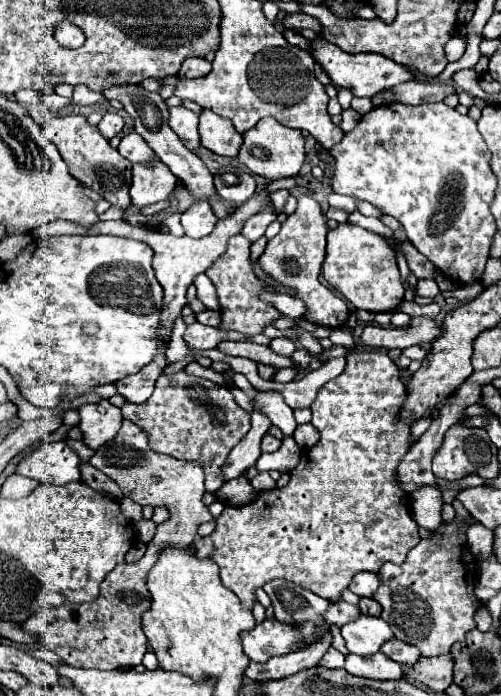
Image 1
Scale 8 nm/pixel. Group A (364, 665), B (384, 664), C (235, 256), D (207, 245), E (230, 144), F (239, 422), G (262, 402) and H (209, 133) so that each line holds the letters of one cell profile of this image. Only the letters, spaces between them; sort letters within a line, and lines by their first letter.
A B
C
D
E H
F
G

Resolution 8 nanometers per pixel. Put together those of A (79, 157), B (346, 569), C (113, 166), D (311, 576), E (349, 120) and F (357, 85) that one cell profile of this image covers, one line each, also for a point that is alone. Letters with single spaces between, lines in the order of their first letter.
A C
B D
E
F

